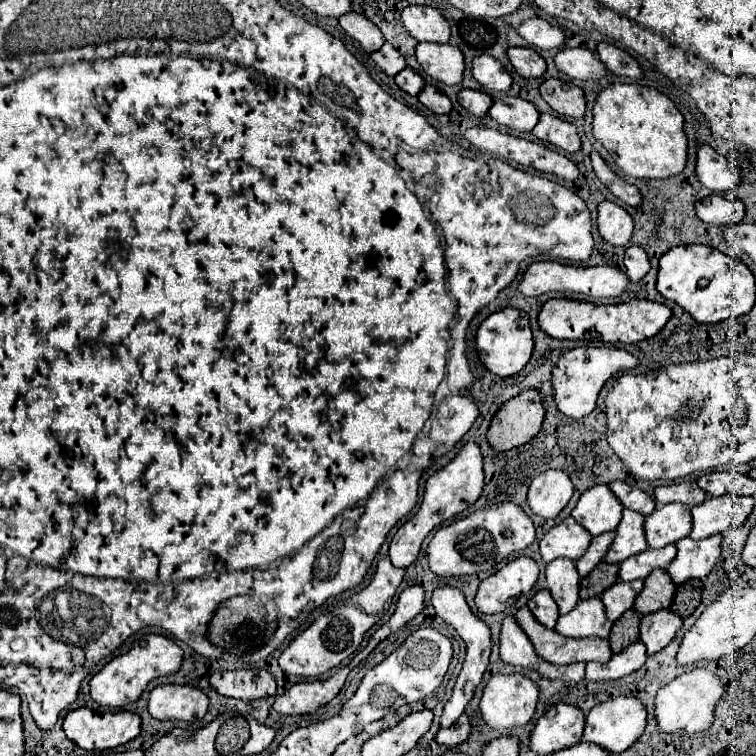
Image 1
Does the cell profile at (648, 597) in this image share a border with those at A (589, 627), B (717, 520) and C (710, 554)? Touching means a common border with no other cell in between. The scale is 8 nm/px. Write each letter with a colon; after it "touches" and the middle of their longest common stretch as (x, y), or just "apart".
A: apart
B: apart
C: touches (671, 577)

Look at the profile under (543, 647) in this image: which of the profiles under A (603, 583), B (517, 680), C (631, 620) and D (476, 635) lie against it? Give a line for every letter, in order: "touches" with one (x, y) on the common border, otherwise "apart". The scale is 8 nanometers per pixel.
A: apart
B: apart
C: touches (610, 646)
D: apart

